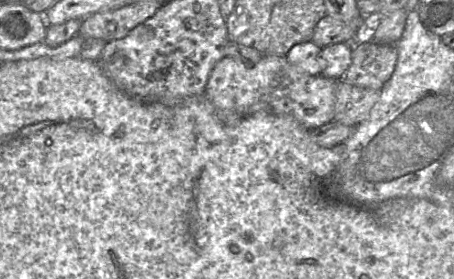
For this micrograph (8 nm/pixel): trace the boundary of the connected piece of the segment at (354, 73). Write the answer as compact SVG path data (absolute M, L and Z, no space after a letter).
M364 39L352 45L351 64L342 79L345 82L381 90L391 77L397 63L395 44Z

